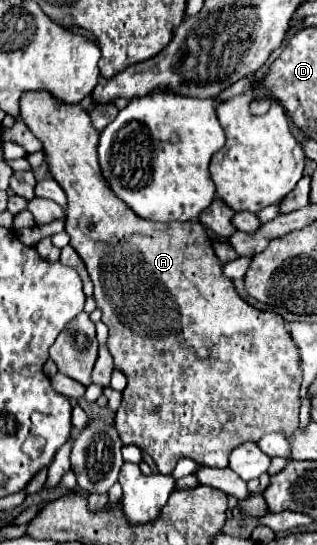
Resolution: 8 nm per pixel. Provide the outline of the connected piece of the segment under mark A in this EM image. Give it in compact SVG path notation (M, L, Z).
M25 92L19 100L19 108L21 108L21 120L27 124L27 128L33 132L33 136L37 136L43 142L43 150L47 154L47 164L49 170L53 174L53 178L61 184L61 188L65 190L69 204L67 204L67 224L65 224L65 232L71 238L71 246L77 250L77 254L81 256L81 260L87 266L87 272L93 280L95 286L95 300L97 300L97 308L103 312L103 322L109 328L109 352L115 360L115 368L121 370L127 376L127 388L123 390L123 400L121 406L115 414L113 426L121 438L123 444L135 444L137 448L141 448L143 452L147 452L161 474L169 474L179 458L191 458L197 464L203 466L215 466L215 468L225 468L227 466L227 458L231 454L233 448L237 448L239 444L247 442L247 440L259 440L263 434L267 432L281 432L281 434L293 434L299 426L299 386L301 386L301 358L299 358L299 350L295 346L295 342L291 340L289 332L285 330L285 322L279 314L275 312L261 312L253 306L249 306L233 288L233 282L227 280L221 272L221 262L217 260L213 248L211 248L211 240L205 232L205 228L193 220L193 222L169 222L169 224L161 224L161 222L149 222L143 220L139 216L135 216L117 196L113 196L113 192L109 190L109 186L105 184L103 176L101 176L101 168L97 164L97 140L99 134L97 130L91 126L91 118L87 114L87 110L83 110L79 104L67 104L61 102L57 98L53 98L49 92Z

